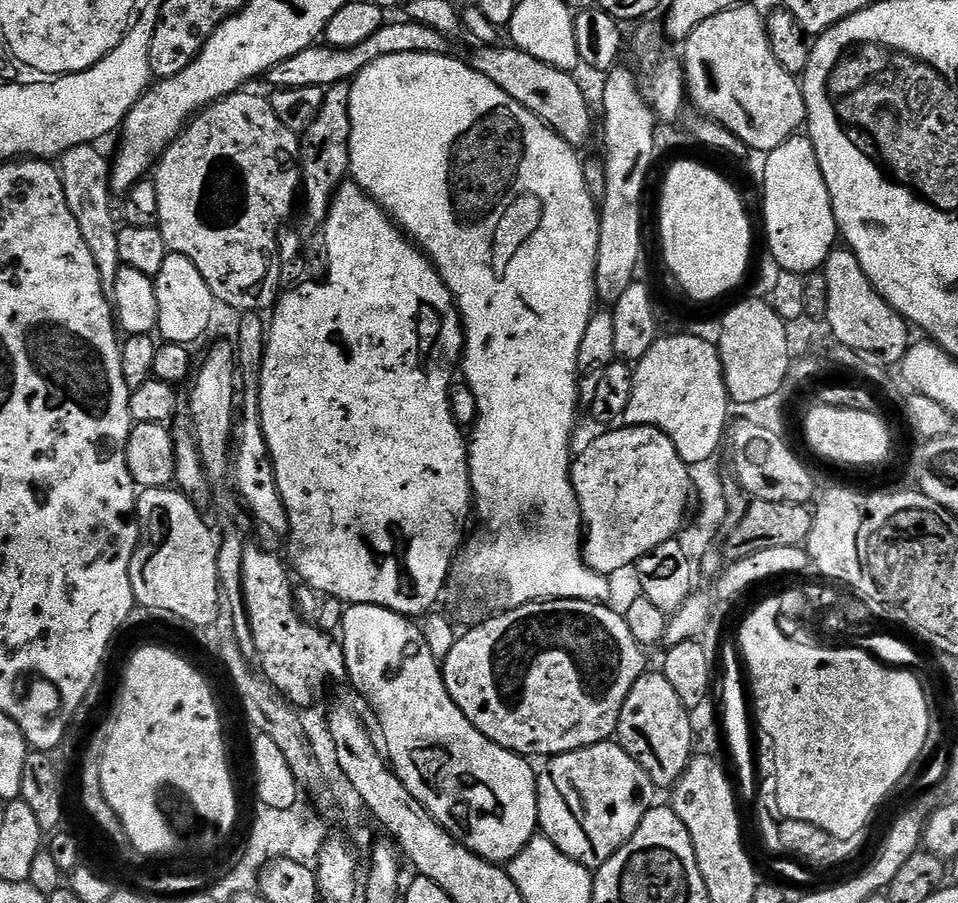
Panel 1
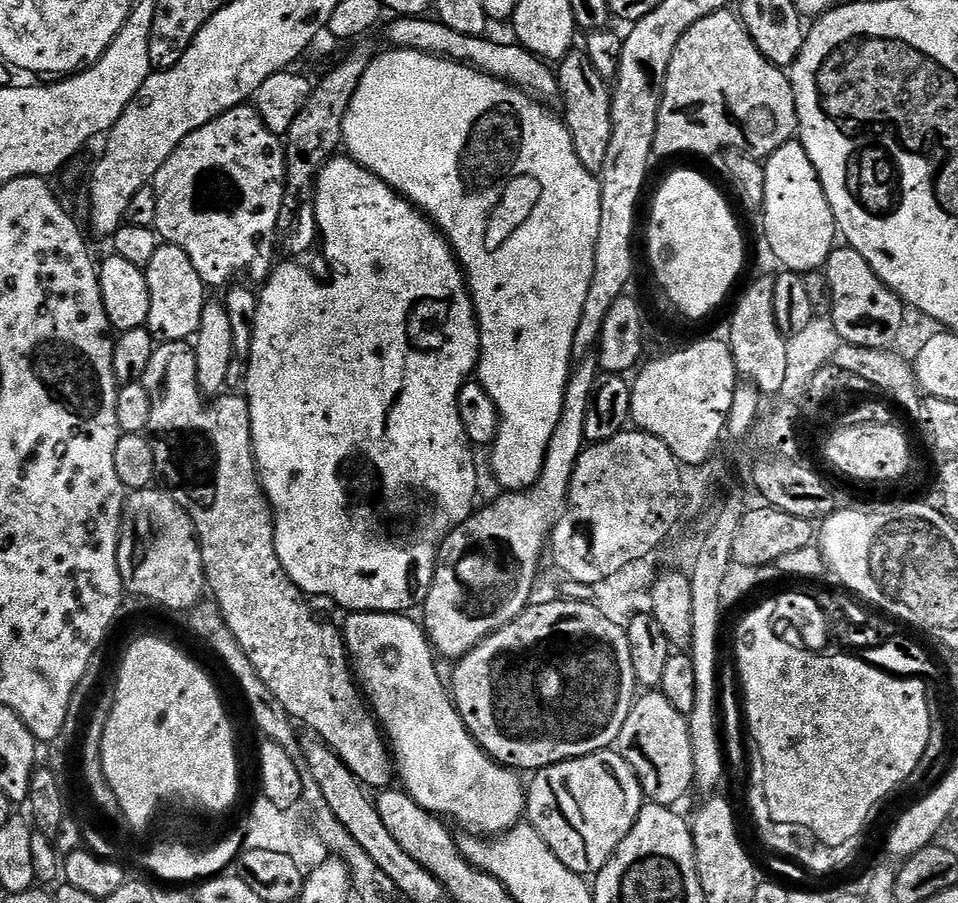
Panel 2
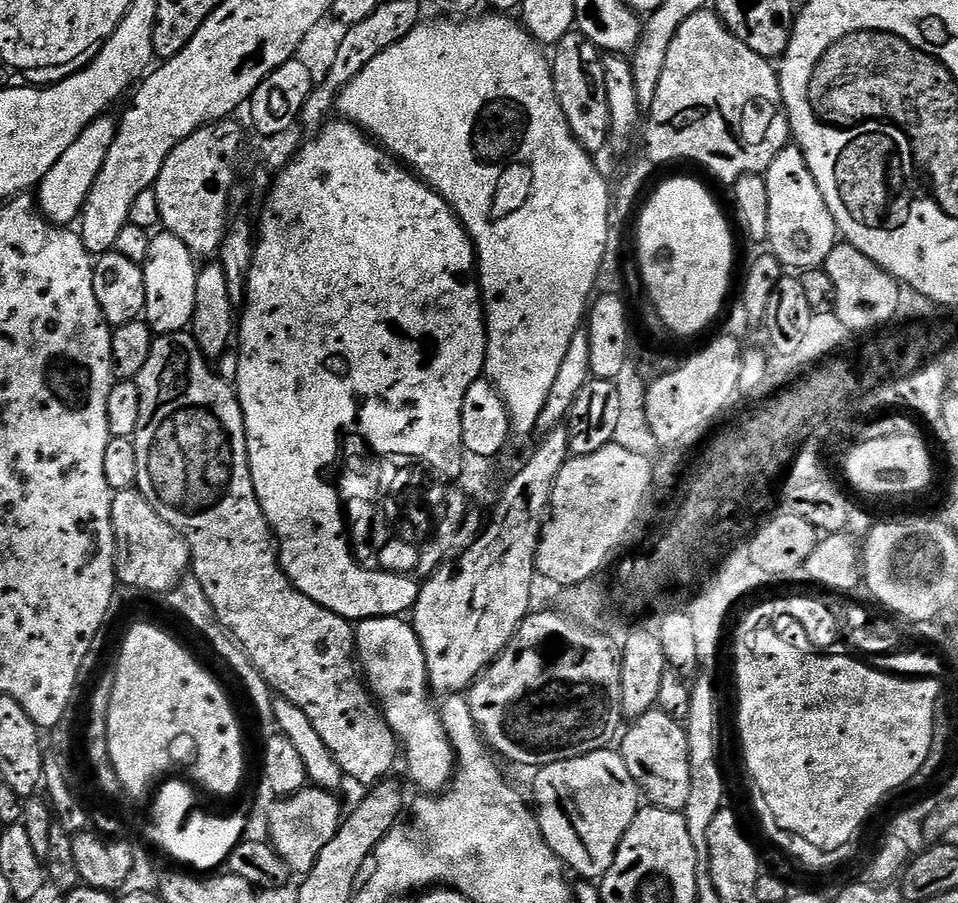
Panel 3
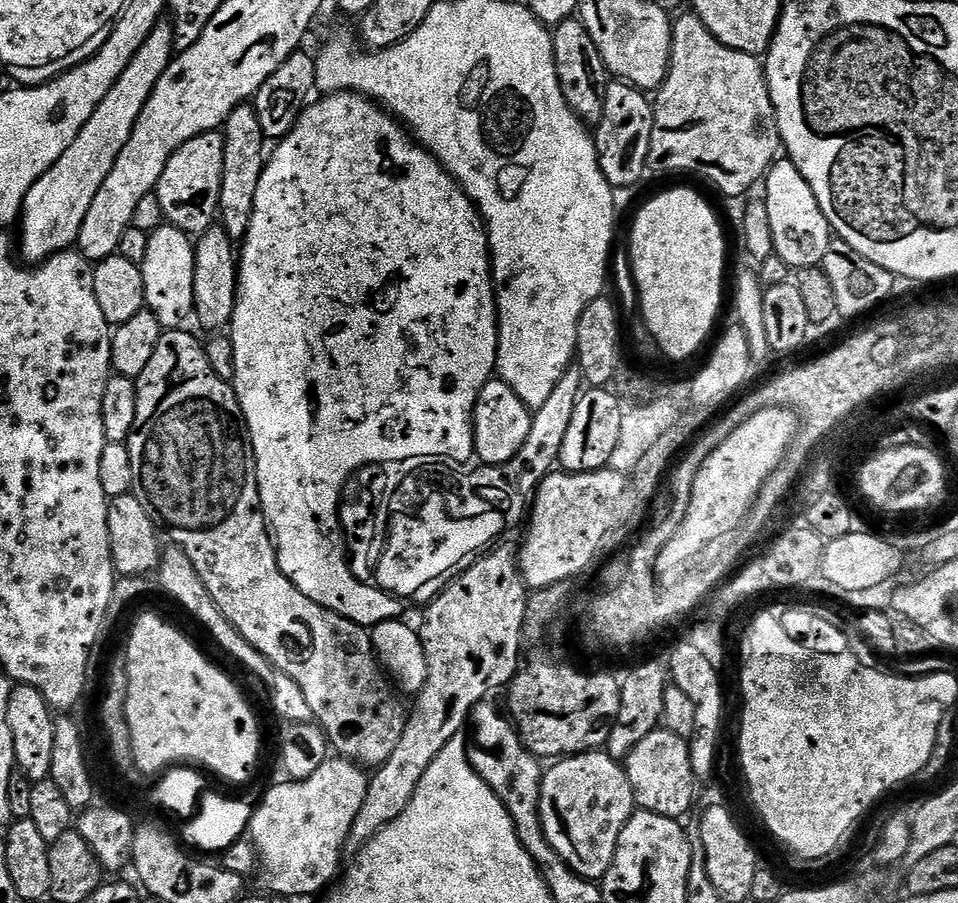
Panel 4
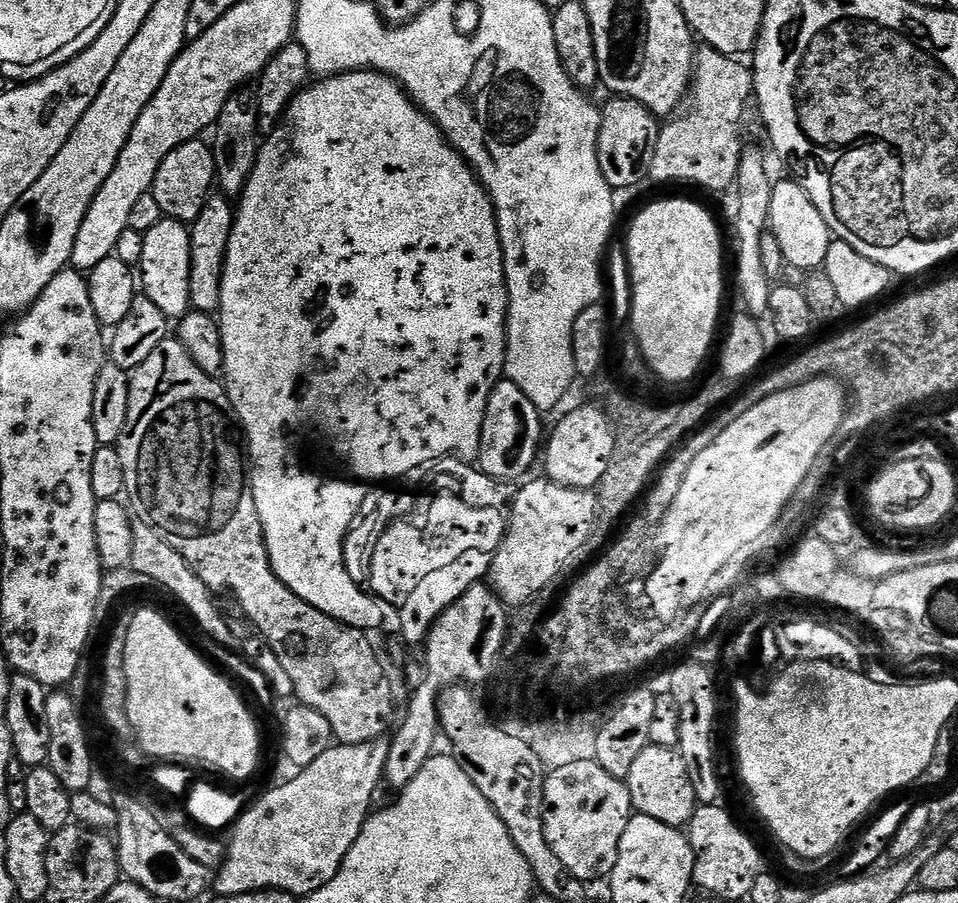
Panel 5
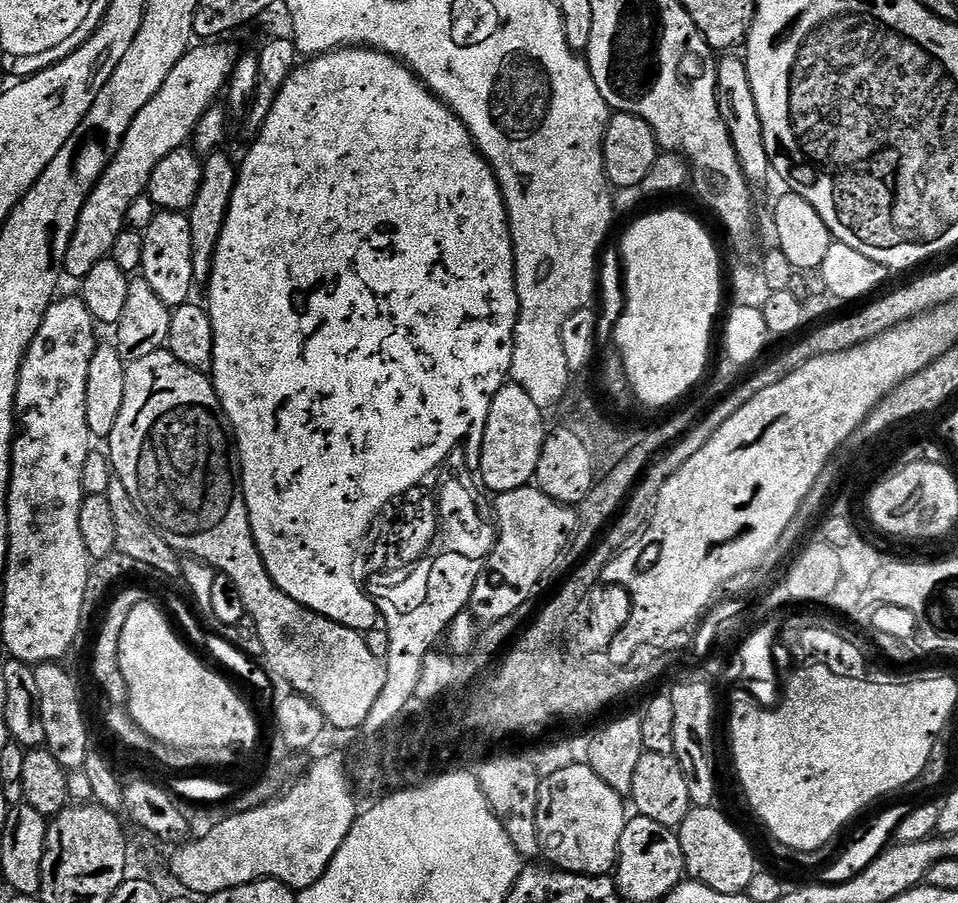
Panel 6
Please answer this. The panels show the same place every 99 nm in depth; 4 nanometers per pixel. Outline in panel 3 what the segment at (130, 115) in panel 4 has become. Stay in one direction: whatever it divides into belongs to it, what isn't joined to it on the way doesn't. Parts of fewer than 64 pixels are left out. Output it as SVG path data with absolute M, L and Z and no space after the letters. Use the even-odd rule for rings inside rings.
M108 114L102 115L88 126L74 142L74 146L70 146L70 150L66 150L66 154L48 171L46 178L40 181L38 207L53 224L71 225L83 213L86 198L90 194L98 174L102 174L106 154L110 154L110 146L114 146L118 124L115 119L111 120L110 117L111 115Z

